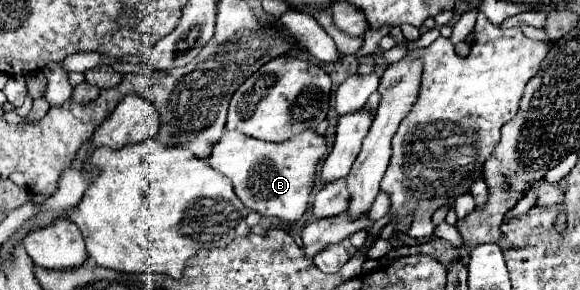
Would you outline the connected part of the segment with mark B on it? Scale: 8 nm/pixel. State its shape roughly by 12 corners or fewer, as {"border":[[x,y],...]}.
{"border":[[225,131],[209,165],[259,215],[307,211],[325,135]]}

